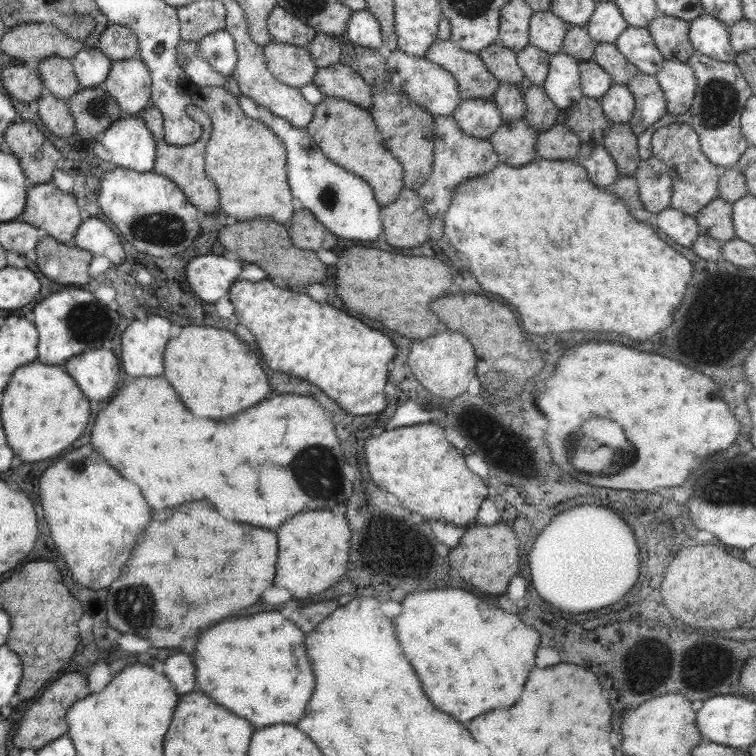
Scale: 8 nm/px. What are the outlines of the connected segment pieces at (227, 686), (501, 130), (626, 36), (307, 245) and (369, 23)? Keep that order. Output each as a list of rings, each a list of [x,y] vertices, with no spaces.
[[[261,612],[249,618],[225,620],[207,630],[195,644],[195,682],[201,692],[215,700],[215,704],[227,708],[239,718],[249,720],[255,728],[263,728],[263,724],[295,725],[301,718],[313,690],[313,674],[305,656],[304,633],[299,632],[277,612]]]
[[[524,119],[502,122],[488,141],[501,163],[519,167],[535,159],[537,131]]]
[[[627,26],[623,29],[623,32],[617,39],[615,39],[614,45],[616,49],[622,54],[622,56],[633,66],[638,72],[648,75],[654,75],[659,71],[661,65],[663,65],[664,58],[661,53],[655,48],[653,39],[646,28],[637,28]]]
[[[298,206],[294,208],[293,215],[291,215],[291,219],[287,222],[287,228],[294,246],[300,249],[307,249],[315,253],[316,250],[320,248],[329,250],[329,248],[333,248],[333,246],[337,244],[337,237],[335,235],[327,231],[327,229],[315,219],[311,212]]]
[[[366,9],[352,11],[346,24],[345,34],[348,42],[371,50],[382,49],[385,52],[377,19]]]

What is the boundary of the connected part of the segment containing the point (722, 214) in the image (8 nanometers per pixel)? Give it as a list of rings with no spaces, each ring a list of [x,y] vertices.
[[[717,198],[699,209],[693,217],[701,235],[707,235],[722,244],[735,237],[731,215],[731,203]]]

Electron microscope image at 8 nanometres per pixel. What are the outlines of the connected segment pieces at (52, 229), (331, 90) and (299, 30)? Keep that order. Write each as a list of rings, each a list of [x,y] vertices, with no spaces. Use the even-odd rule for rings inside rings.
[[[50,182],[26,189],[26,201],[18,219],[61,244],[71,242],[81,224],[75,197],[61,192]]]
[[[338,63],[319,67],[312,83],[322,96],[340,98],[362,109],[371,108],[372,86],[367,85],[349,66]]]
[[[277,5],[271,9],[267,17],[266,27],[273,41],[296,47],[307,45],[316,33],[313,28],[303,24],[303,21],[297,20]]]

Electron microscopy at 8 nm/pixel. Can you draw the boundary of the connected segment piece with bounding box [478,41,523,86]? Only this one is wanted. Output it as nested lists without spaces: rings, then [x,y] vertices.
[[[498,41],[478,52],[485,68],[498,80],[514,85],[521,84],[522,70],[516,64],[516,52],[505,48]]]

